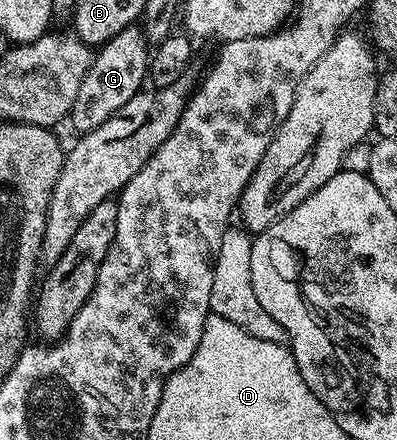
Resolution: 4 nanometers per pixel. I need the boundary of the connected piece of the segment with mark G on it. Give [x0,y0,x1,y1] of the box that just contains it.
[69,26,149,133]

